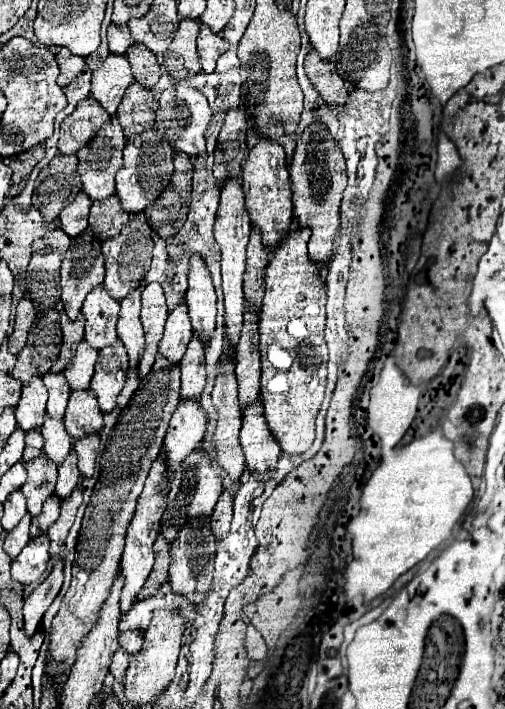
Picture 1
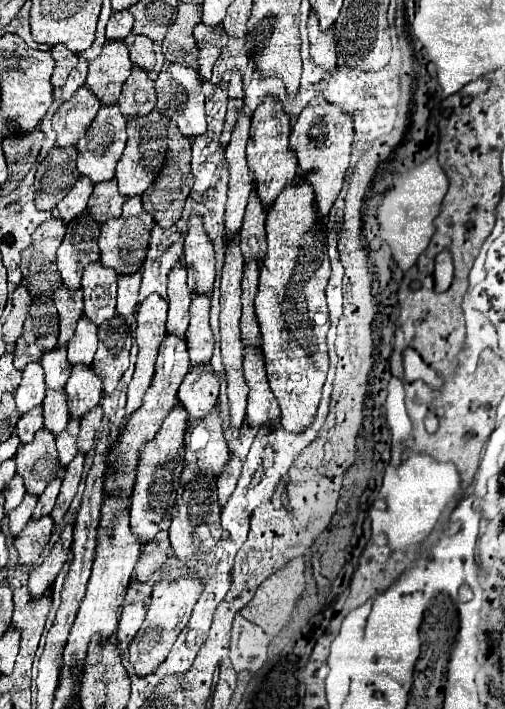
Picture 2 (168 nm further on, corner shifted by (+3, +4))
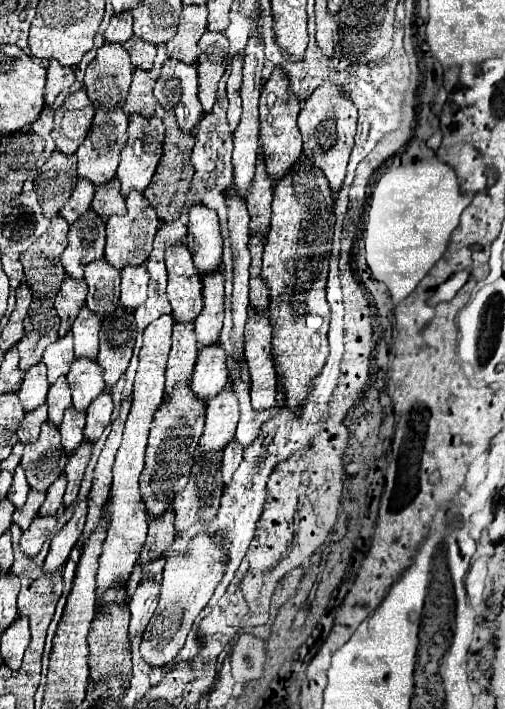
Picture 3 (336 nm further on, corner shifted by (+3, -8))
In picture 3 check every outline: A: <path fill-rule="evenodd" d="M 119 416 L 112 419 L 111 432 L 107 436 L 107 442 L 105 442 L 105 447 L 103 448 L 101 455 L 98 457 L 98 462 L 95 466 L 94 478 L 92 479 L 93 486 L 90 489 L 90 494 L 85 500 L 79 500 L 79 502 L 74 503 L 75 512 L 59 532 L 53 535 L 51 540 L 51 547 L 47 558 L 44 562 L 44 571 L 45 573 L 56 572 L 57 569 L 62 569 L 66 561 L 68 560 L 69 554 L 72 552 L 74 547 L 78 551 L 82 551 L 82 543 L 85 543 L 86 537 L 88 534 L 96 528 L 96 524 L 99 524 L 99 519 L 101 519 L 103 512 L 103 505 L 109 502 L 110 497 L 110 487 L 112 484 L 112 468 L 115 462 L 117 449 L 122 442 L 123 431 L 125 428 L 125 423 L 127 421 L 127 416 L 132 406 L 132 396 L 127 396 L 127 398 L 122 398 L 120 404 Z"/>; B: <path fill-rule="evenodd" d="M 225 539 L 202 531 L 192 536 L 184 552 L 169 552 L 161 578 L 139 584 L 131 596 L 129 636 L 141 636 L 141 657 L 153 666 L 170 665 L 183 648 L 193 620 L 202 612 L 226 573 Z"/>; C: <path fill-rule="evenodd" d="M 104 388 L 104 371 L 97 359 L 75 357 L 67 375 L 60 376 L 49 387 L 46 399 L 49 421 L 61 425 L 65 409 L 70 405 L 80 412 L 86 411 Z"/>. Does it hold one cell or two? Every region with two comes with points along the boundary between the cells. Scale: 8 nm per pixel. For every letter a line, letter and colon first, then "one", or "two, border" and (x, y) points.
A: two, border (88, 498), (85, 523), (81, 535), (75, 543), (76, 546)
B: two, border (161, 578), (161, 589), (157, 605), (142, 634)
C: two, border (66, 376), (71, 390), (72, 404)

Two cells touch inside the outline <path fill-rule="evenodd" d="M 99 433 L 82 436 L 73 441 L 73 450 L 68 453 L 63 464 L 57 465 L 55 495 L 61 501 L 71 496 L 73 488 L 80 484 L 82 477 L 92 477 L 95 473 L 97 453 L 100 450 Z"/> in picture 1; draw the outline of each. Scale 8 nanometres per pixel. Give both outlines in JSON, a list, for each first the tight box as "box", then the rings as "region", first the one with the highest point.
[{"box":[73,433,101,477],"region":[[[95,433],[73,441],[73,449],[77,454],[77,466],[82,477],[92,477],[95,473],[97,453],[101,451],[100,439],[99,433]]]},{"box":[55,449,82,501],"region":[[[74,449],[68,453],[63,464],[57,465],[57,483],[55,487],[55,495],[61,501],[71,496],[73,488],[76,488],[82,480],[82,475],[77,466],[77,454]]]}]

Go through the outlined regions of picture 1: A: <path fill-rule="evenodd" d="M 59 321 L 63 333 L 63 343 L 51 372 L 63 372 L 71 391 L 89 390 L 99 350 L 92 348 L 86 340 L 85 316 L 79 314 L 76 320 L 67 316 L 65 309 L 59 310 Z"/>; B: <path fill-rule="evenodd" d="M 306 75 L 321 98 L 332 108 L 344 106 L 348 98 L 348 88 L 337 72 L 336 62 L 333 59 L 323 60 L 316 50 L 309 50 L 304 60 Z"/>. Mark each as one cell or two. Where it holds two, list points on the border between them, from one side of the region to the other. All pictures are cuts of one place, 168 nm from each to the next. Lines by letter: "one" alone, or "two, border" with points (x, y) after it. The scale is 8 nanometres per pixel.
A: two, border (82, 338), (72, 355), (63, 371)
B: one

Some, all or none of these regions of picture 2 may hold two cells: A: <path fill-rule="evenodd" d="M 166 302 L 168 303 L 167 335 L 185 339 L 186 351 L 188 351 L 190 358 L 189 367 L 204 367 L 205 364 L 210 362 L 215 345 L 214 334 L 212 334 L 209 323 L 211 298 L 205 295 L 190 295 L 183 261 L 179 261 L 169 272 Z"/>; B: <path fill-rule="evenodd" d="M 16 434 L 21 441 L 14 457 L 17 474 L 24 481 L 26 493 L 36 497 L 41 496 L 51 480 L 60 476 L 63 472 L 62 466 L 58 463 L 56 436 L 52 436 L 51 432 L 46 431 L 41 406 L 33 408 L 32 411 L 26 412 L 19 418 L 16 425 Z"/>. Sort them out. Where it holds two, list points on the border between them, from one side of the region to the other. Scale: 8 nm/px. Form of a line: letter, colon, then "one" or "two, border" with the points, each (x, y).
A: two, border (192, 295), (189, 304), (189, 321), (184, 337)
B: two, border (43, 428), (39, 429), (28, 443), (21, 444)

